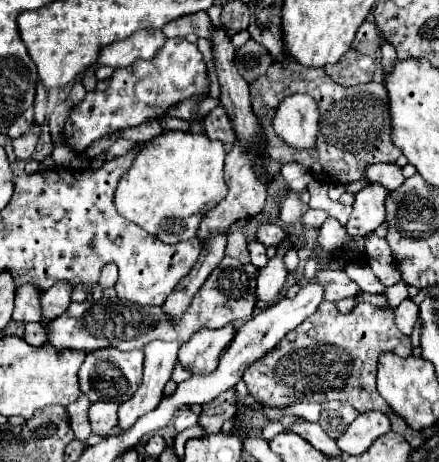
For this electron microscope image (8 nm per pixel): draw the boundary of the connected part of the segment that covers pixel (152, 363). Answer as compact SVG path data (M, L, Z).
M154 340L144 348L144 380L134 396L120 404L118 428L130 428L142 414L154 410L164 396L164 386L178 362L180 342Z

